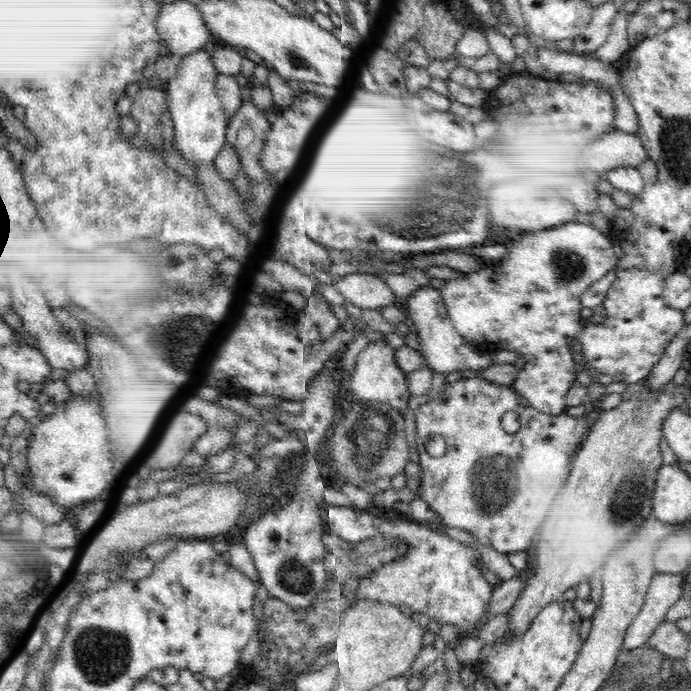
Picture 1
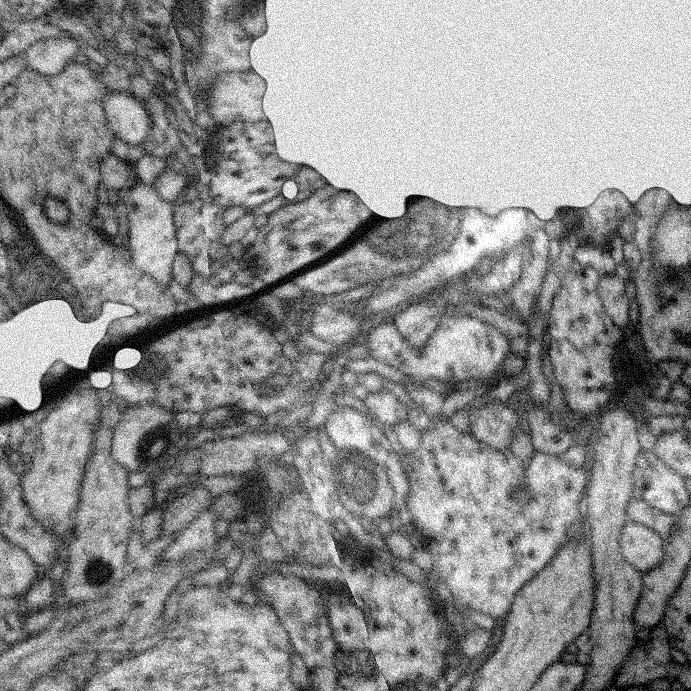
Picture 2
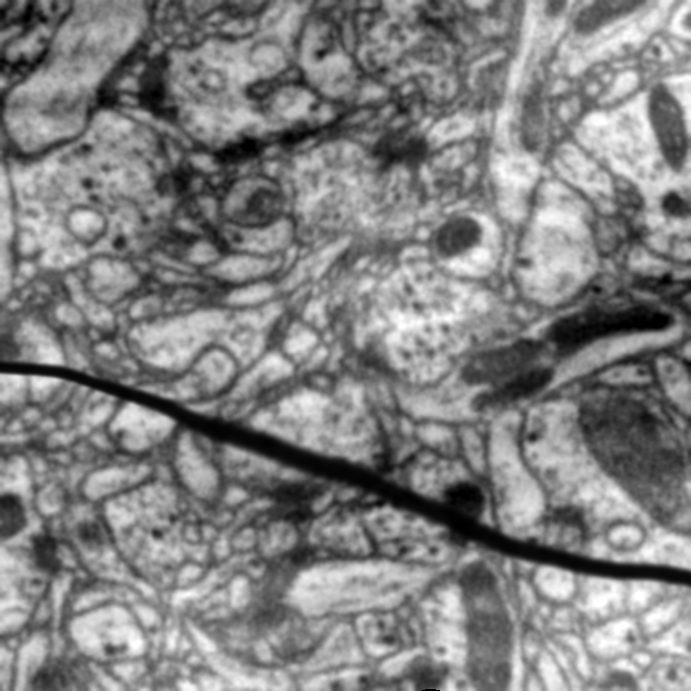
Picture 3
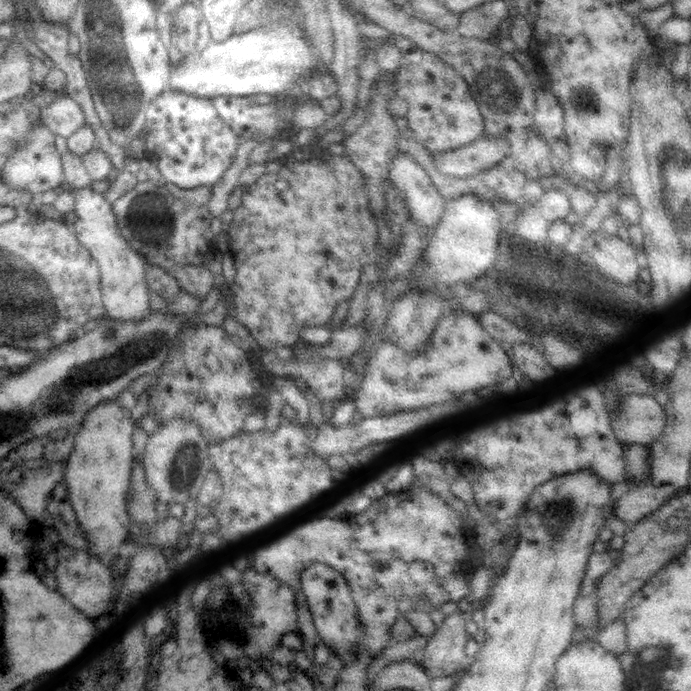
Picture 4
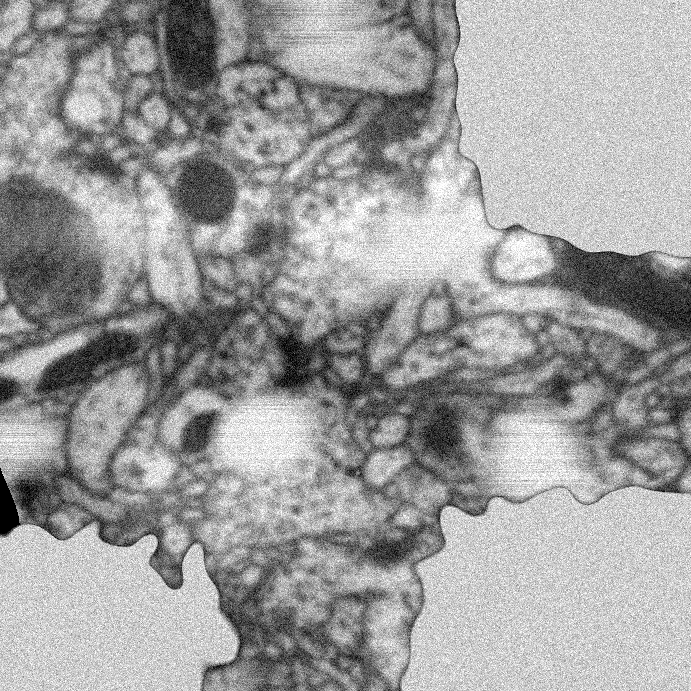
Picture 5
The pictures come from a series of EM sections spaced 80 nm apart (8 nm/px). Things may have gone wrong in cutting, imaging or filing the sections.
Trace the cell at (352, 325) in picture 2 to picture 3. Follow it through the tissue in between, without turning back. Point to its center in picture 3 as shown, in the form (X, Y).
(298, 342)

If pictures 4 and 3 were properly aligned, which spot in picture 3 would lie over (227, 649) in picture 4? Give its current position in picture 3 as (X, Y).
(438, 3)

